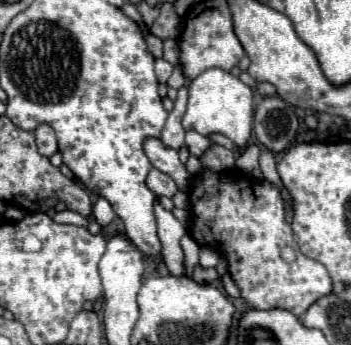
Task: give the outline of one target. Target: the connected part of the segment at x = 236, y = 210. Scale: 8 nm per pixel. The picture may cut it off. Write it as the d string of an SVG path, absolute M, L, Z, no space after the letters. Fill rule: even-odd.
M205 171L193 179L191 227L189 235L203 247L211 245L227 257L229 273L241 291L241 297L255 309L287 309L301 317L317 299L333 293L327 269L305 257L295 239L291 225L285 221L281 193L269 181L257 183L241 173L241 183L221 183L219 173ZM291 247L297 253L293 263L281 259L281 249Z

